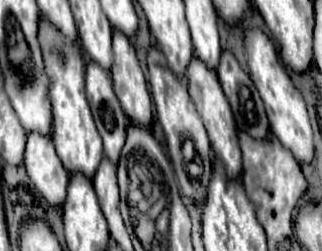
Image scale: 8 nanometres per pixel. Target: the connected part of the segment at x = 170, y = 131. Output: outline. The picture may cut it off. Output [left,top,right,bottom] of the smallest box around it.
[148,47,212,203]

